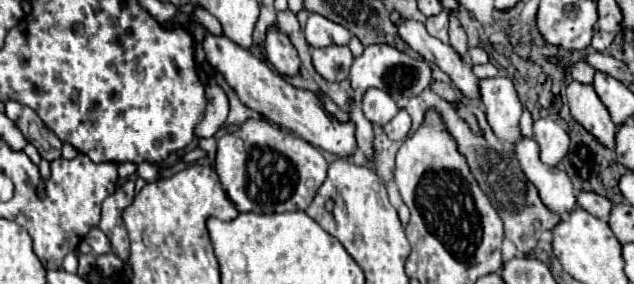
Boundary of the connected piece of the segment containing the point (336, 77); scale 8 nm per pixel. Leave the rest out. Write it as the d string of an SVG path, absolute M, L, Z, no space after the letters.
M328 46L312 50L312 64L320 76L330 82L340 82L348 78L352 66L352 52L348 46Z

